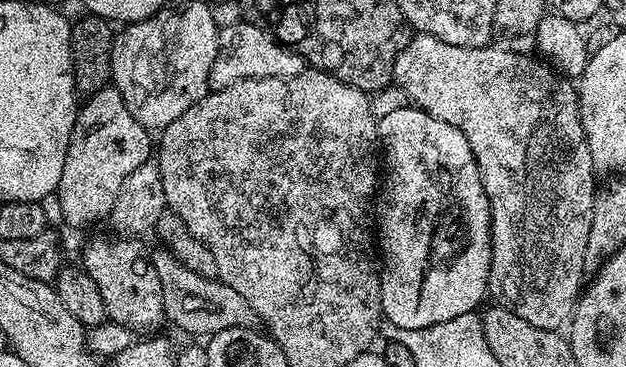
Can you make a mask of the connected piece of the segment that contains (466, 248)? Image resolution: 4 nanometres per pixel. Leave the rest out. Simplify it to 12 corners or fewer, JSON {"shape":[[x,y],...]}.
{"shape":[[377,119],[383,319],[489,295],[491,206],[465,133]]}

